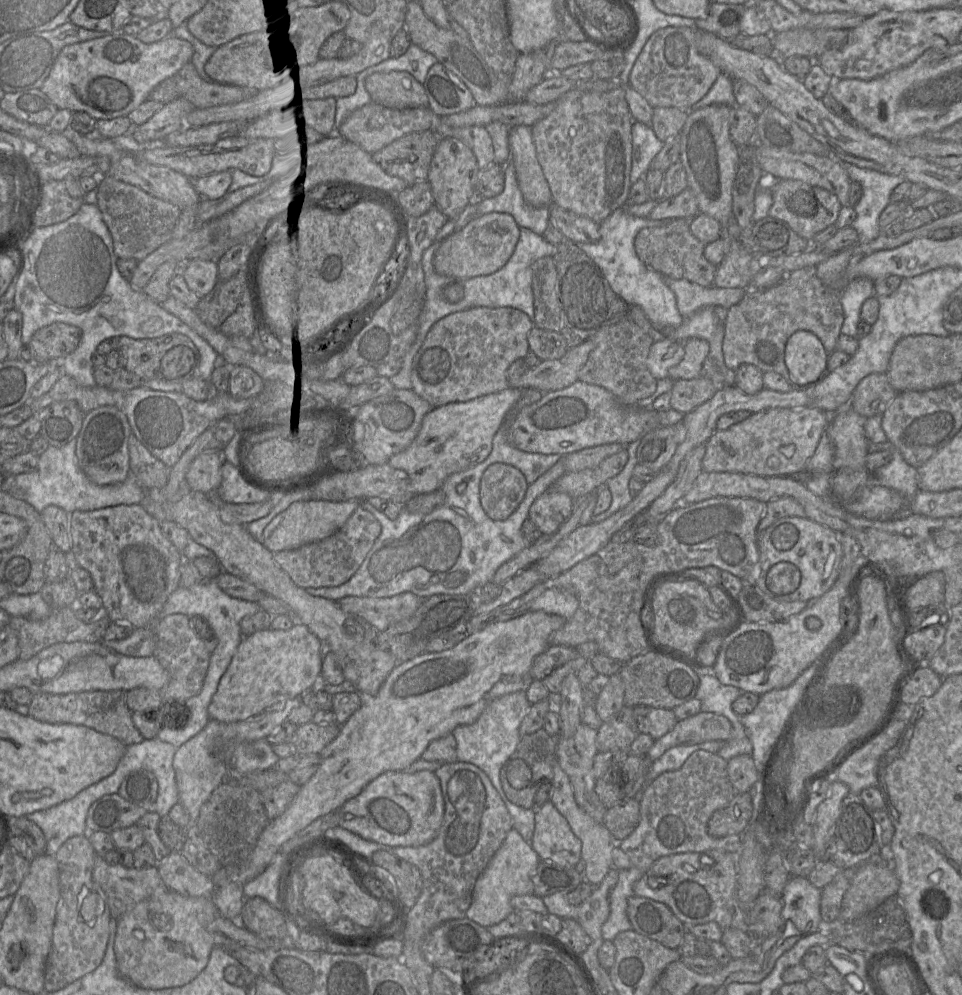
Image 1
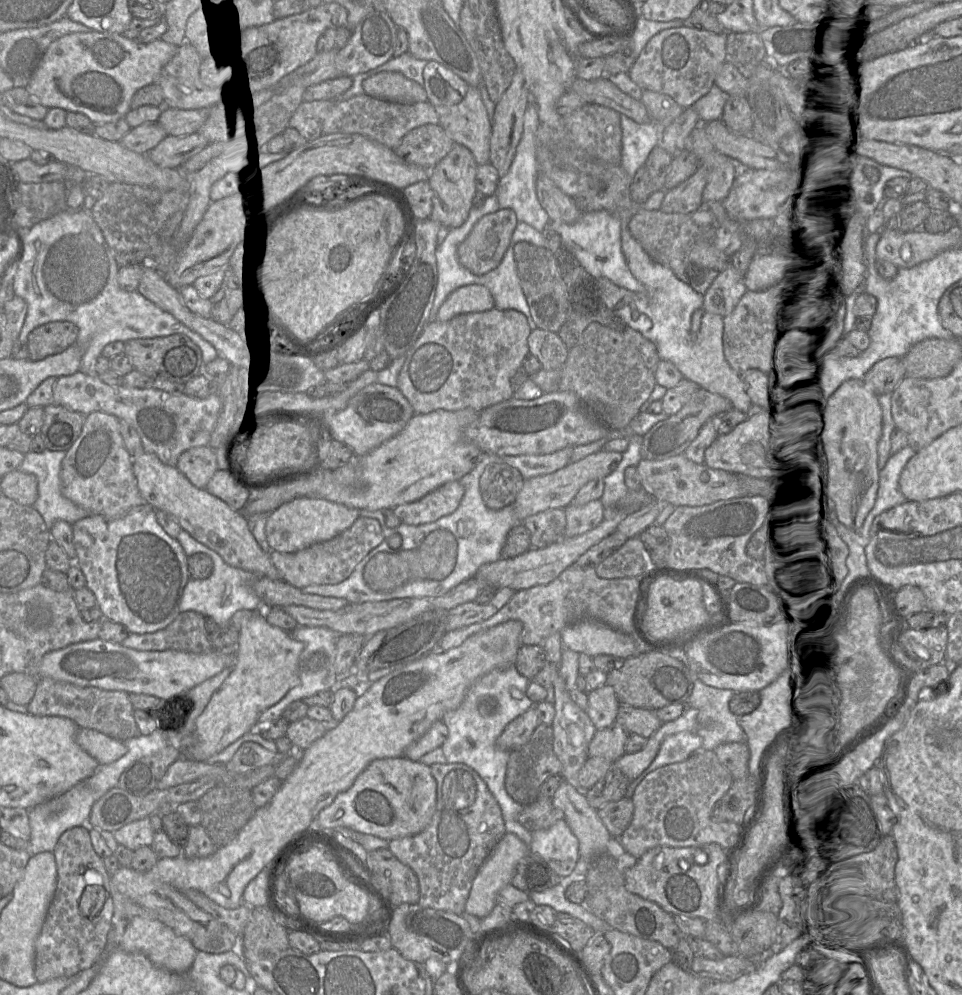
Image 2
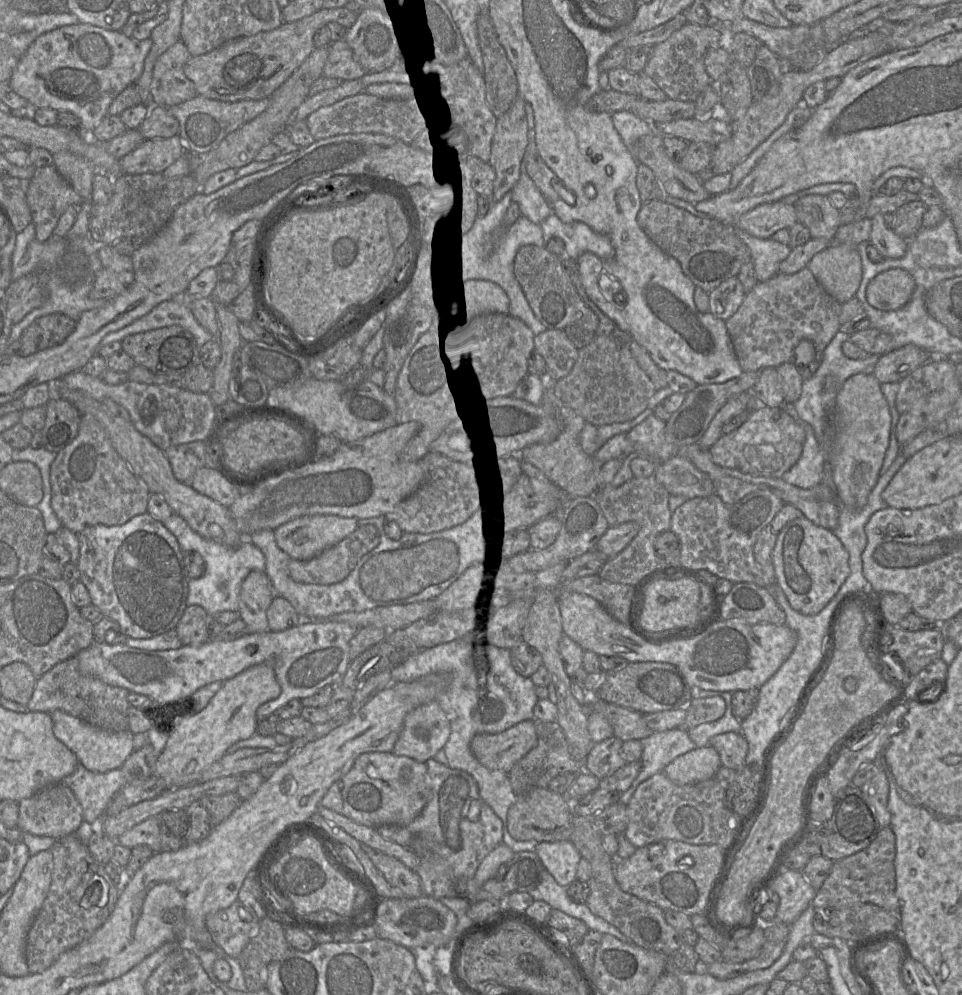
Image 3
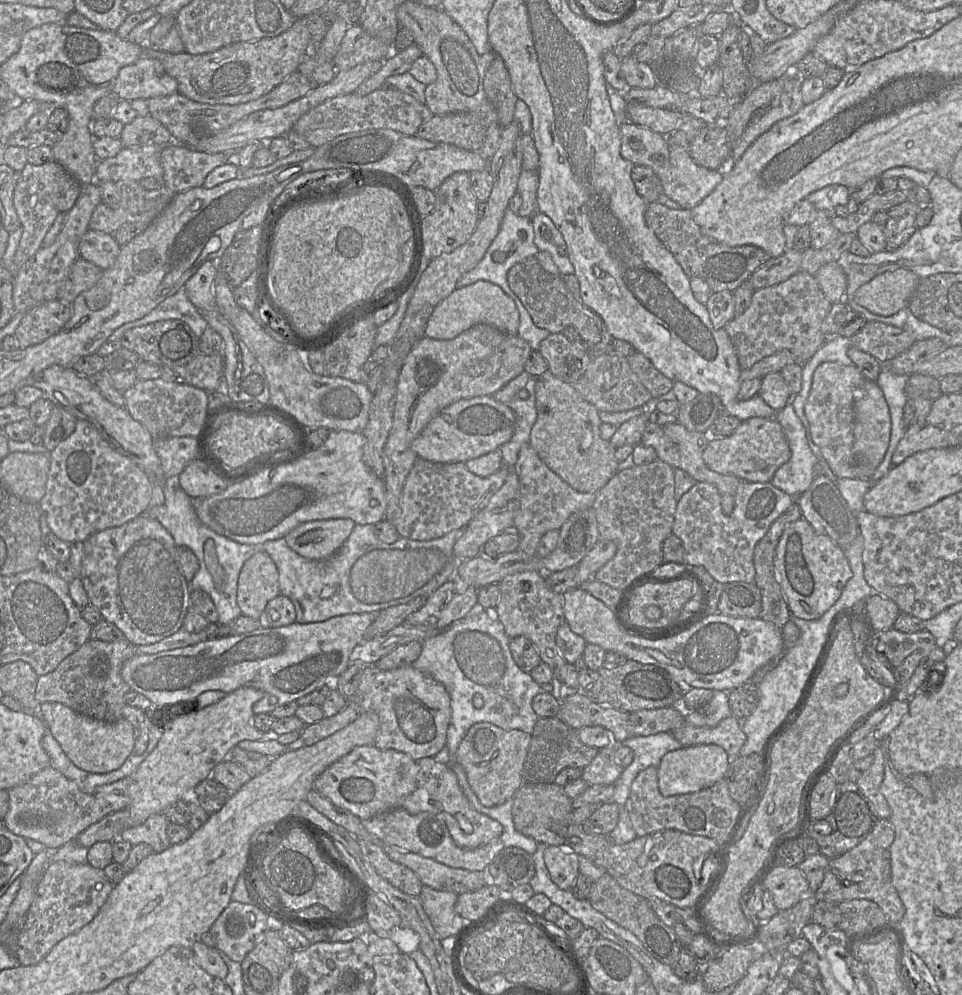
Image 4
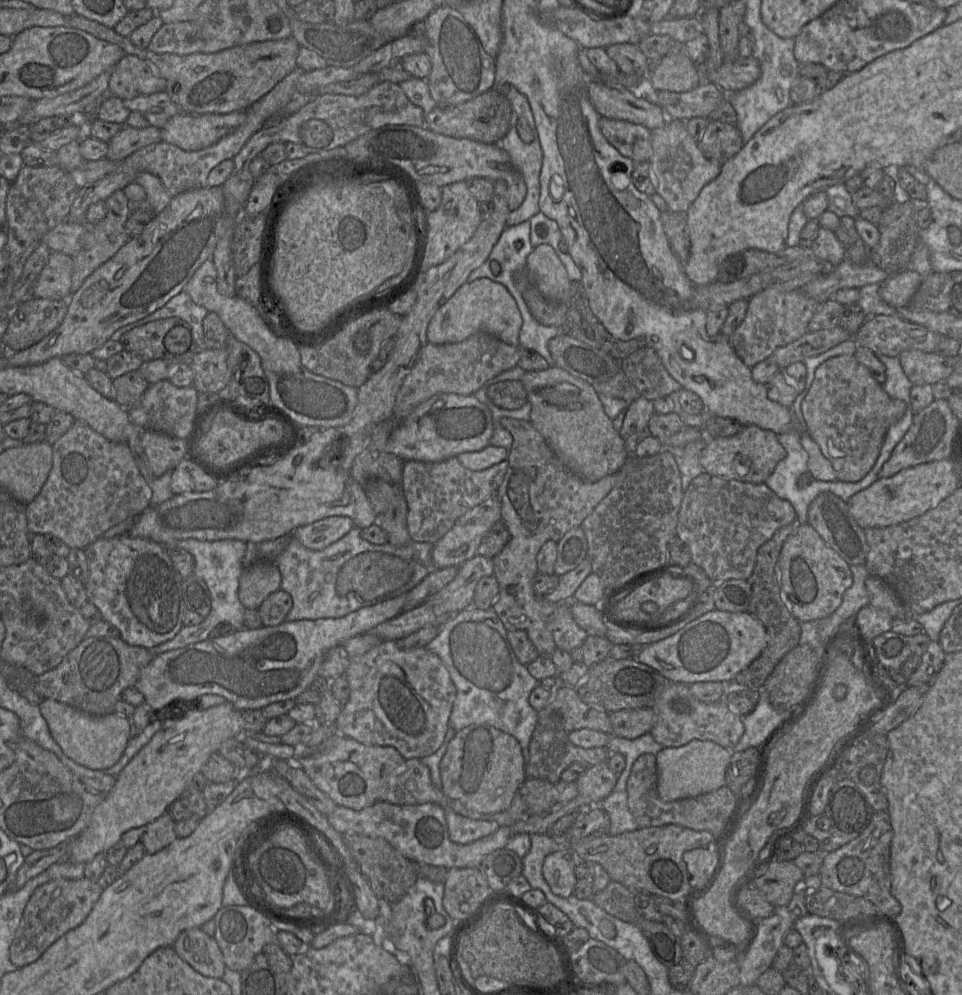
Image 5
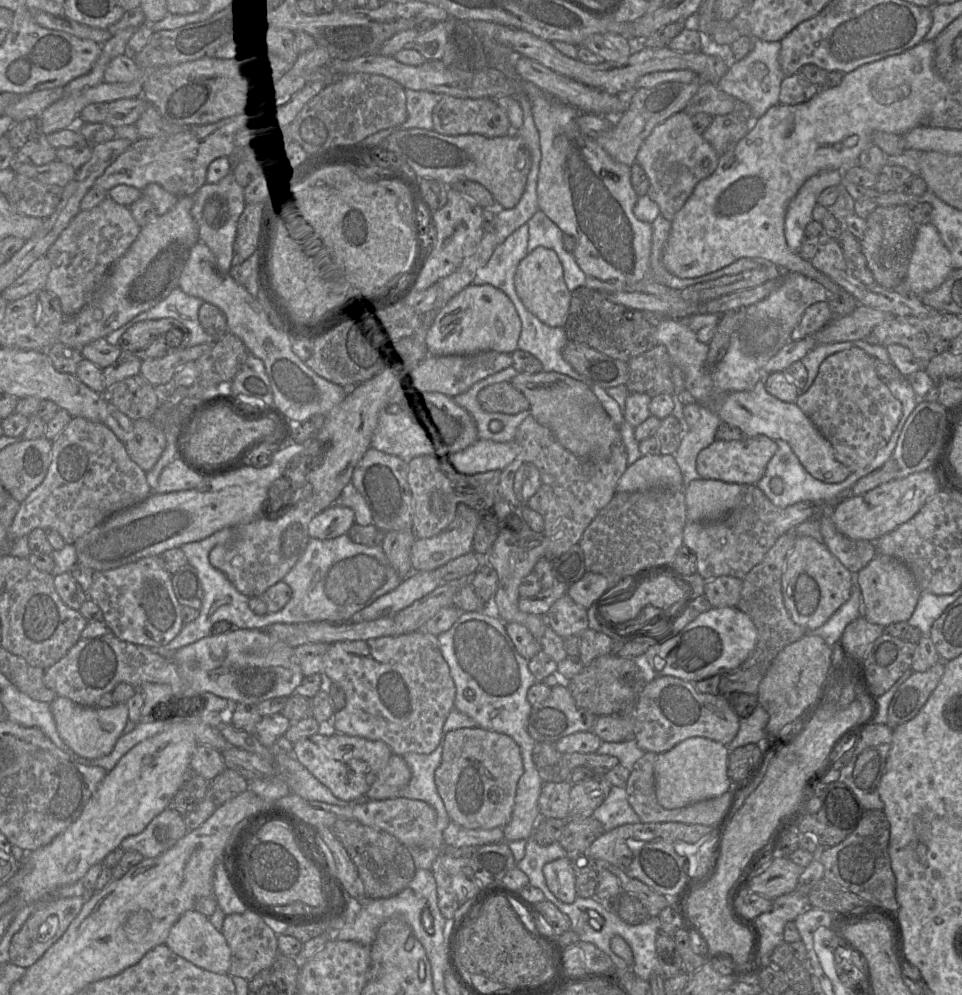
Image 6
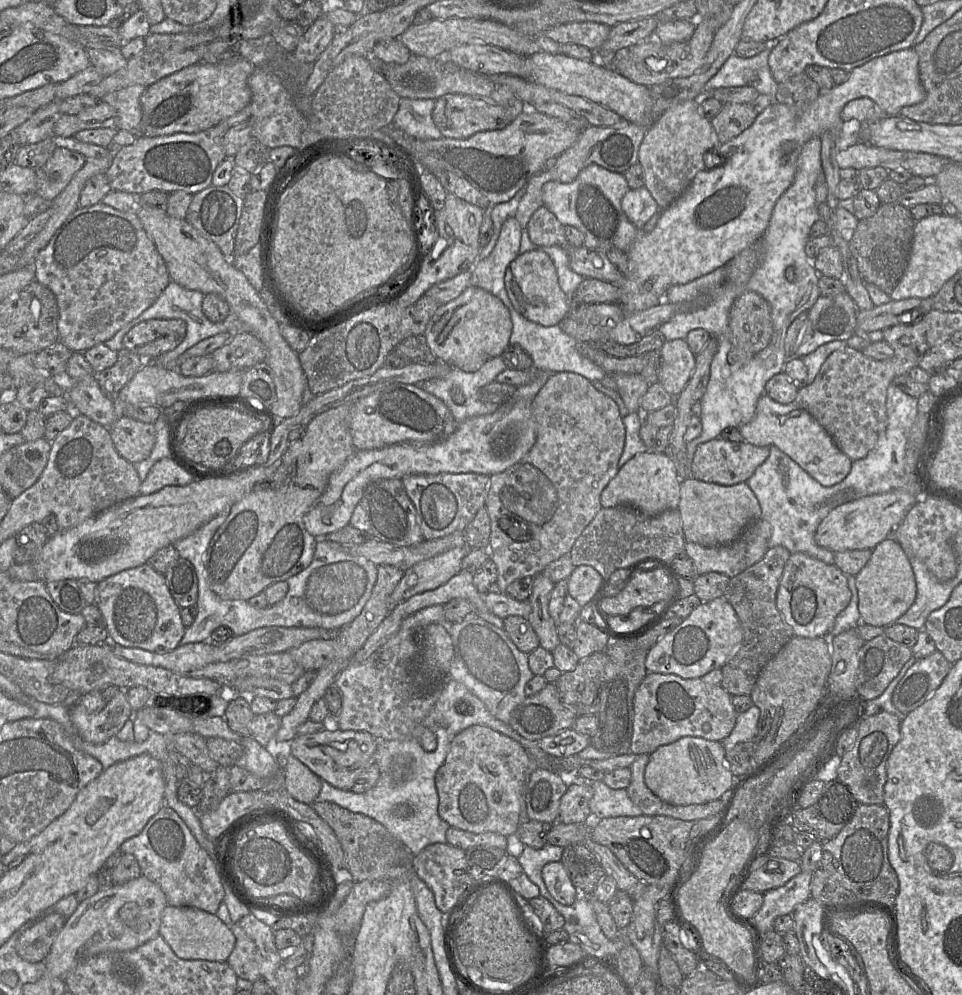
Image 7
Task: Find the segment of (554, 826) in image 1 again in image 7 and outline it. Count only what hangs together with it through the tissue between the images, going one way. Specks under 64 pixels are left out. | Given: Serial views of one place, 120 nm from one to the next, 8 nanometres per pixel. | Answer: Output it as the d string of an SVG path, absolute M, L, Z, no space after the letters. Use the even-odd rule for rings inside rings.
M560 861L547 863L542 869L542 878L552 897L559 903L570 906L579 897L578 890Z

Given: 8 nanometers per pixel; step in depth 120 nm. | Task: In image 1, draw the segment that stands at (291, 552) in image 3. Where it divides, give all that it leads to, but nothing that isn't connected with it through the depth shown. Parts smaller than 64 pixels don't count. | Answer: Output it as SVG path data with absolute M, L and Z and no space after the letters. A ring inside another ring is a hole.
M357 499L342 502L327 500L293 502L265 527L262 544L272 553L276 553L295 550L306 544L324 540L339 530L359 506L360 500Z

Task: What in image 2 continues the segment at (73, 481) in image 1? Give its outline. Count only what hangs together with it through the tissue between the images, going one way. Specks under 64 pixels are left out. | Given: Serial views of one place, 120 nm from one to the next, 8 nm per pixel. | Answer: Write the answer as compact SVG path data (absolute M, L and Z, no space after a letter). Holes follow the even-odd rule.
M44 449L40 453L29 451L17 468L36 476L38 498L32 505L50 529L58 520L69 524L86 517L89 513L63 496L60 489L61 464L65 451Z

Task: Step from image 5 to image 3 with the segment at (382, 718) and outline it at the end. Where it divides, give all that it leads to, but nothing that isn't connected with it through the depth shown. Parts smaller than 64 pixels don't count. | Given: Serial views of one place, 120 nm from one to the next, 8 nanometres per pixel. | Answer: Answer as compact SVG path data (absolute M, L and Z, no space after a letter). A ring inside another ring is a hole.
M434 700L416 707L406 715L391 752L425 763L443 749L449 735L450 722Z

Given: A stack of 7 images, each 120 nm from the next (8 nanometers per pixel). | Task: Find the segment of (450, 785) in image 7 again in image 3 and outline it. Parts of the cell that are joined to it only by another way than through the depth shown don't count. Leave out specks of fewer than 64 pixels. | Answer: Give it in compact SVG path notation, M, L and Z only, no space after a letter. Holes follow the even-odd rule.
M535 719L517 723L497 734L476 734L470 743L475 758L490 770L500 770L508 774L516 762L537 745Z

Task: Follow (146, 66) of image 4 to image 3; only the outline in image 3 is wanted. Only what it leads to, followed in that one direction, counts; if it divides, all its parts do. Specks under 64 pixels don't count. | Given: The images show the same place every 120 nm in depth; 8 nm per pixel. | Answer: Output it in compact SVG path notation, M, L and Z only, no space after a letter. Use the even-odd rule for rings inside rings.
M178 41L157 58L149 88L153 105L171 107L198 95L183 70L190 57L185 44Z

